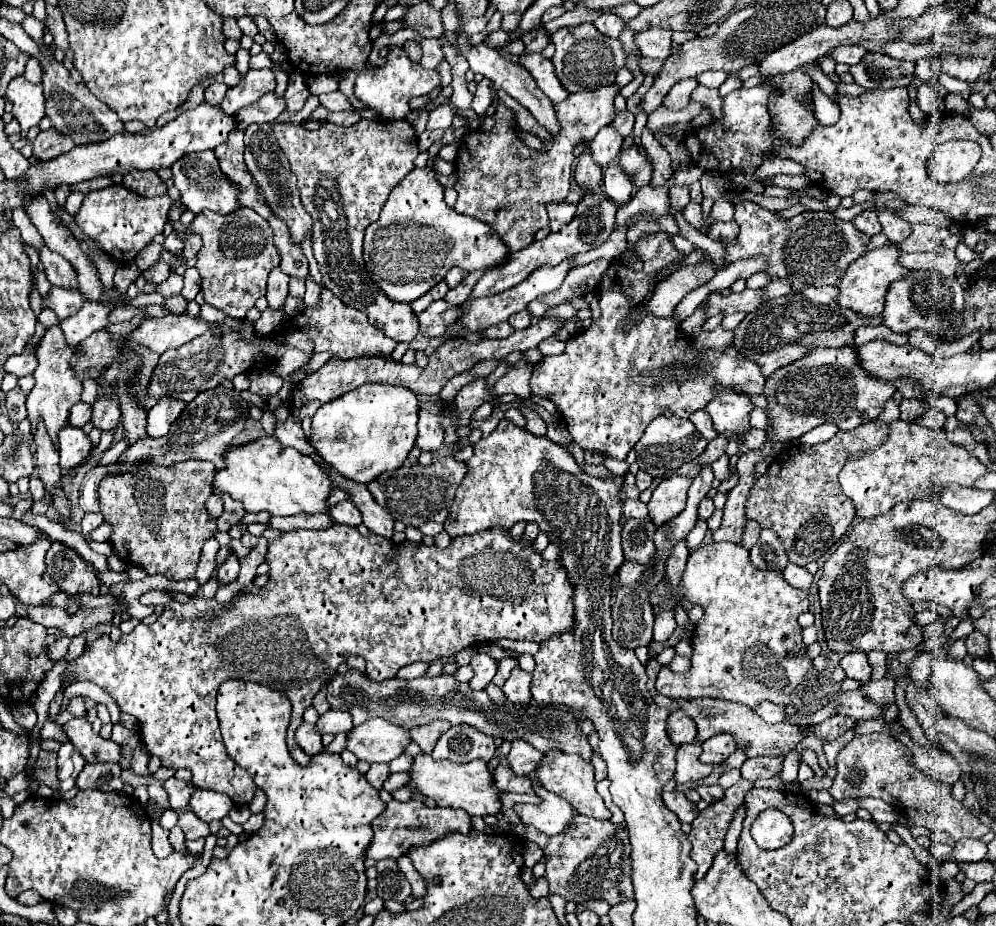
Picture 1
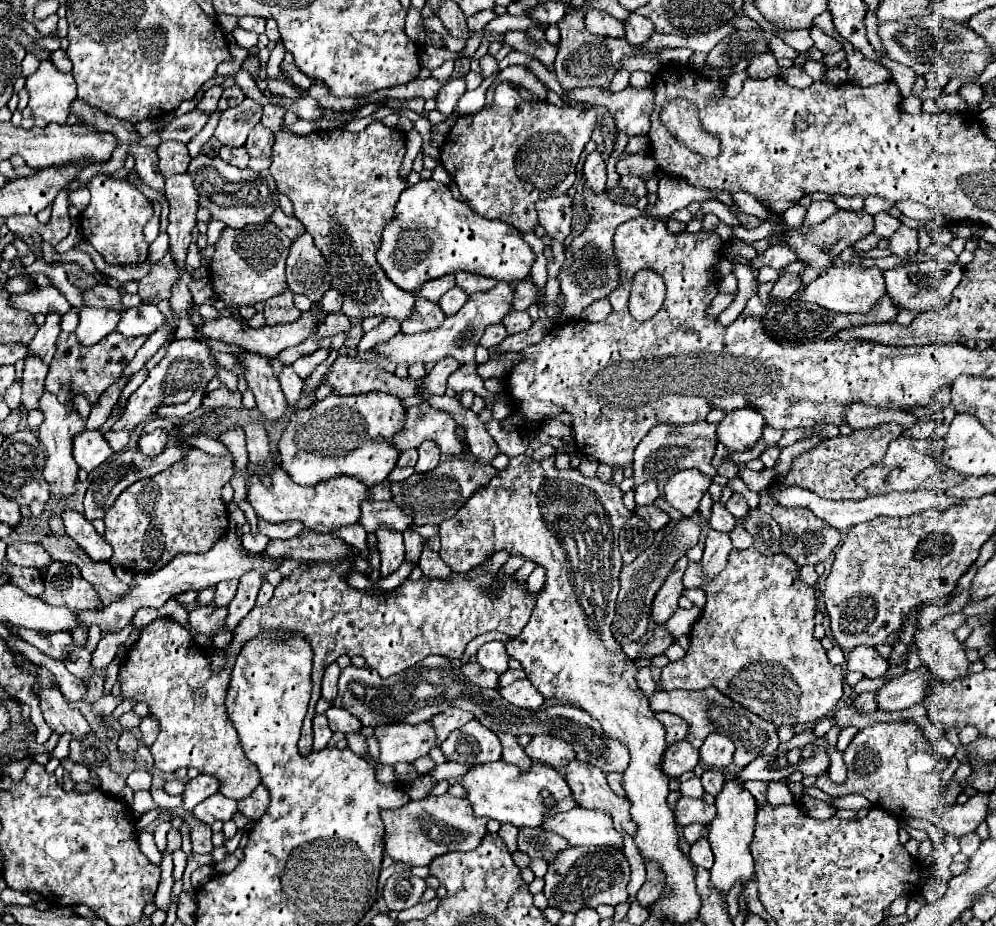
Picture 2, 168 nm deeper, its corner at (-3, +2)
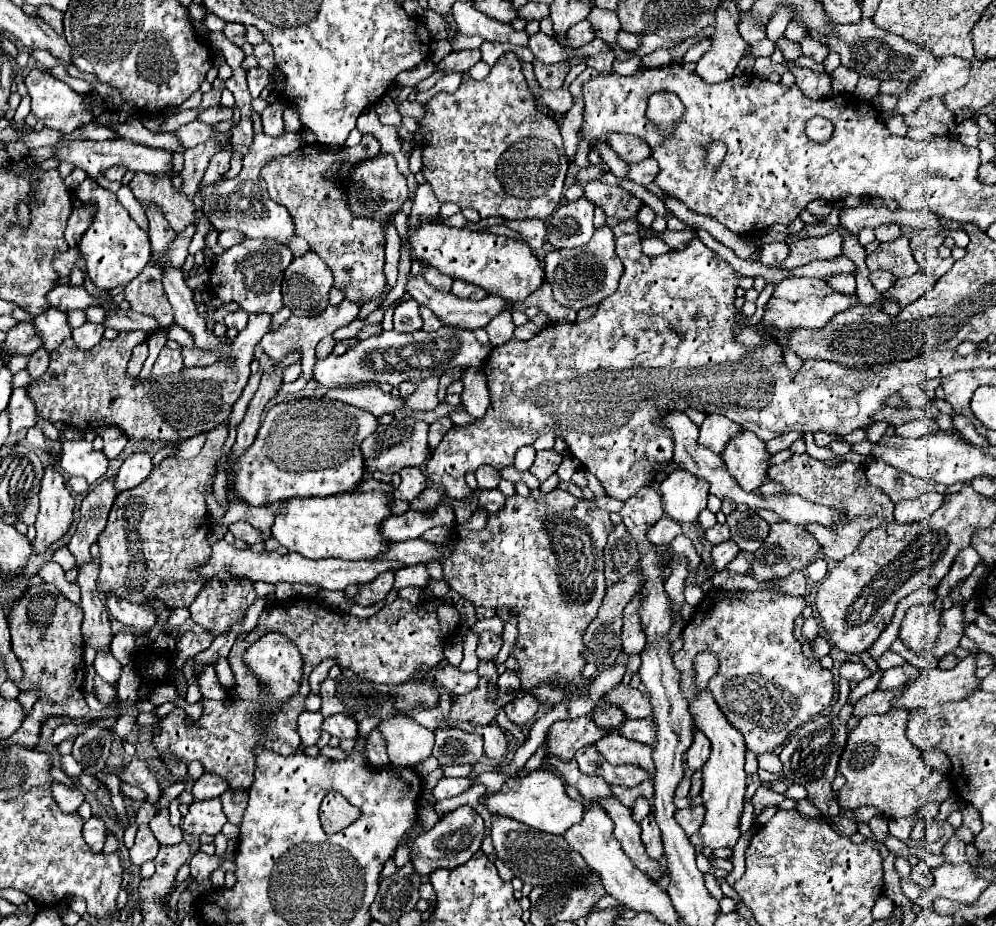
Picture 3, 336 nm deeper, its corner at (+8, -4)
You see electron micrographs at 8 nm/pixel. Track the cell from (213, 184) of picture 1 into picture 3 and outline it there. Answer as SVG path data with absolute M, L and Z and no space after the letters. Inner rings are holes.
M263 132L255 134L253 138L255 150L249 152L249 156L243 158L243 170L233 180L225 180L221 184L213 184L207 188L201 188L203 192L203 214L209 216L211 226L217 230L239 230L247 238L271 238L281 244L289 244L289 238L295 238L293 232L293 218L289 218L289 212L285 206L273 202L265 190L265 182L261 178L261 168L271 162L277 156L287 156L293 150L301 146L301 134L283 134L283 136L267 136Z

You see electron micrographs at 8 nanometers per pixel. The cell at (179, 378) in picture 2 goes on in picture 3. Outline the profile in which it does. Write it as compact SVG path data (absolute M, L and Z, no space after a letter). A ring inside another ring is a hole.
M163 348L159 358L155 360L155 366L153 366L153 372L151 376L157 378L157 376L163 376L163 374L173 374L173 372L179 372L183 370L183 356L181 356L181 350L171 350L171 348Z

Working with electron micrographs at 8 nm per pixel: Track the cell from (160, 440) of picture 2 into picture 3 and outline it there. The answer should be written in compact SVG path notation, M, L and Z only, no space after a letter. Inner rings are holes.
M137 452L137 454L131 454L123 466L119 468L117 472L117 478L115 478L115 490L117 492L123 492L123 490L131 490L135 486L139 486L151 472L153 468L153 462L151 462L151 454L145 454L145 452Z

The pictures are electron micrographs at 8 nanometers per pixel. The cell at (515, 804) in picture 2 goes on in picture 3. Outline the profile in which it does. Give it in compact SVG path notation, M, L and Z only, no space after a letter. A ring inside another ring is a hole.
M543 770L531 772L519 780L509 780L497 794L487 798L485 806L493 816L509 816L531 828L557 836L563 836L565 830L569 830L569 826L581 822L585 812L583 802L569 798L561 778L553 772L543 772Z

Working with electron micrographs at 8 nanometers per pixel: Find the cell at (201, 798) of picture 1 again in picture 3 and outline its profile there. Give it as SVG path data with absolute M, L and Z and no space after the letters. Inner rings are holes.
M211 798L203 802L193 802L189 806L189 814L181 820L181 828L187 834L201 836L201 834L219 834L227 816L221 810L221 800Z

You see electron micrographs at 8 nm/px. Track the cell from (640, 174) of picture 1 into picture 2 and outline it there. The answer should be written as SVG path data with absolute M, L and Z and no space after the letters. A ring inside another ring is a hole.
M626 174L626 176L622 176L622 178L620 178L620 186L622 186L626 192L630 192L632 196L636 196L636 198L642 198L642 196L648 194L644 180L642 180L640 176L636 176L636 174Z

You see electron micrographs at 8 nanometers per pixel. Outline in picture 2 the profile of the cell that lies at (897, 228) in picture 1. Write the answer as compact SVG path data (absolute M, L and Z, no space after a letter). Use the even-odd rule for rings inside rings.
M900 224L900 228L890 236L890 246L892 254L898 254L898 256L912 256L918 252L918 234L916 230Z

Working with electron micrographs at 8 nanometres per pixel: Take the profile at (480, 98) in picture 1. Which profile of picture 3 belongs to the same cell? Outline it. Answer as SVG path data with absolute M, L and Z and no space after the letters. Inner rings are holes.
M609 134L609 146L625 162L641 162L651 156L647 142L629 134Z

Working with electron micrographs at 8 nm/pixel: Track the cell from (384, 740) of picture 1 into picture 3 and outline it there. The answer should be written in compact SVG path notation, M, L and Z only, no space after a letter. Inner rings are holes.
M393 716L377 726L387 740L389 760L397 766L417 766L431 756L435 734L407 716Z

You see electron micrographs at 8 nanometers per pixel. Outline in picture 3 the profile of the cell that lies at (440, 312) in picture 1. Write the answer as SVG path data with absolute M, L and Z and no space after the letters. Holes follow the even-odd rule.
M407 300L395 308L393 324L397 332L413 332L421 328L421 314L419 314L419 304L413 300Z

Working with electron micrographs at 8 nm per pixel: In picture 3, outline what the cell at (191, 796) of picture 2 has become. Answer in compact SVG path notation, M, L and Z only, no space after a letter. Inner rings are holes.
M205 772L193 786L193 796L195 800L209 800L209 798L217 798L227 790L227 782L223 778L217 778L217 774L209 774Z

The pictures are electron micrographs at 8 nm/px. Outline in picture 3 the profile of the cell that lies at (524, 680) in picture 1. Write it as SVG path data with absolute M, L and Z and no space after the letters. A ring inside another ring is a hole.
M519 694L515 702L507 704L505 714L507 714L507 718L509 718L513 724L525 726L525 722L535 716L539 704L541 704L541 702L539 702L533 694Z

